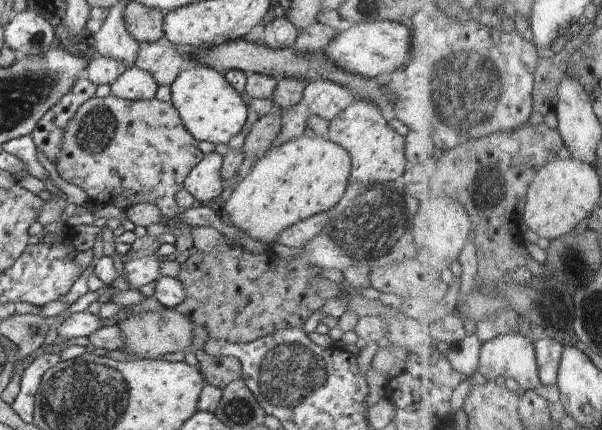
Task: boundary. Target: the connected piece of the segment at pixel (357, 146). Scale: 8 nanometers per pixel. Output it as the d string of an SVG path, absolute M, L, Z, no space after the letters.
M355 101L331 118L326 137L342 146L350 155L348 185L397 183L408 167L404 131L400 132L388 115L370 102Z

